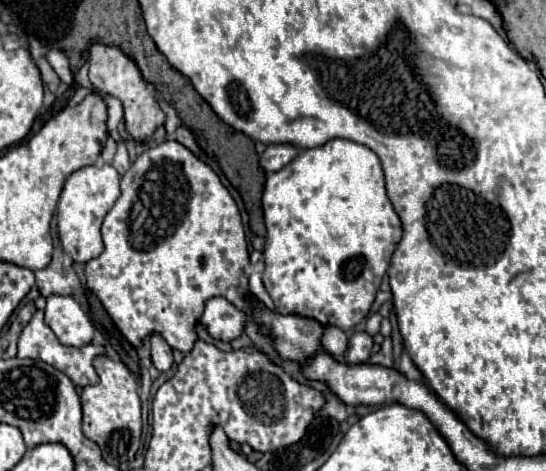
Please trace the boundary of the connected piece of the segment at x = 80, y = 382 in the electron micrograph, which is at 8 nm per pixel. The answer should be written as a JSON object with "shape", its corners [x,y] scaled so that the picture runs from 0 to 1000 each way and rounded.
{"shape":[[[64,660],[60,665],[57,682],[46,690],[42,707],[35,711],[35,728],[31,732],[35,732],[31,758],[82,766],[82,771],[104,779],[112,792],[119,792],[141,822],[174,817],[181,809],[181,796],[174,792],[174,779],[170,779],[170,762],[178,754],[192,754],[196,749],[192,732],[170,732],[170,728],[159,728],[152,737],[119,737],[119,732],[112,732],[108,720],[97,711],[97,703],[86,694],[86,686],[79,677],[79,660]]]}

